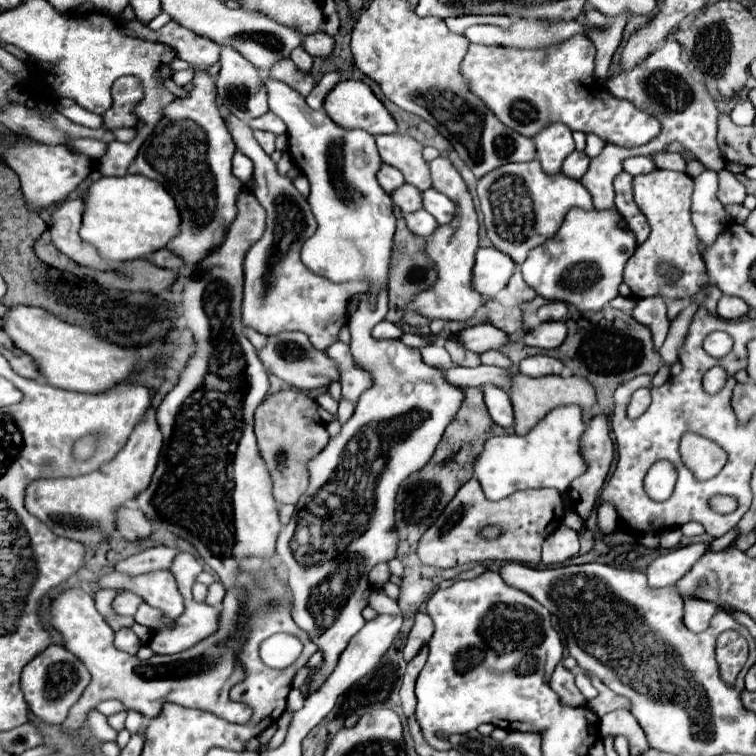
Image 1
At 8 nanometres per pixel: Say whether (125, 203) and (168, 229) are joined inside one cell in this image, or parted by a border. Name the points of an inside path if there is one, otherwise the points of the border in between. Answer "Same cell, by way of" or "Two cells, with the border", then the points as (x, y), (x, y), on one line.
Same cell, by way of (145, 219)

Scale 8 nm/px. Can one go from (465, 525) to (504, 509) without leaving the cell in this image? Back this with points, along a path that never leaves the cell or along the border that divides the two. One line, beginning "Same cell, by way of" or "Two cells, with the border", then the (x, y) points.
Same cell, by way of (484, 512)

